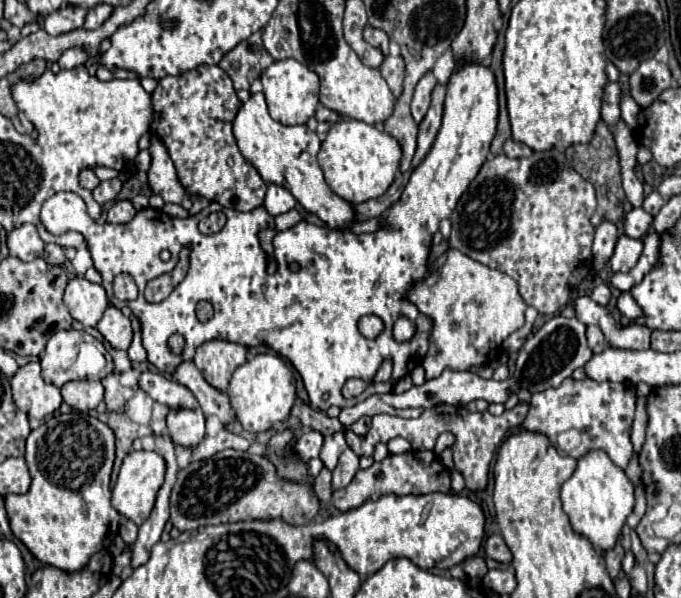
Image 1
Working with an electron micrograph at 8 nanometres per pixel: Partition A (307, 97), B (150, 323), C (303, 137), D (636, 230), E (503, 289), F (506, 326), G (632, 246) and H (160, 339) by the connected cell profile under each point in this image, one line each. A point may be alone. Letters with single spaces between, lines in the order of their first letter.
A
B H
C
D
E F
G

